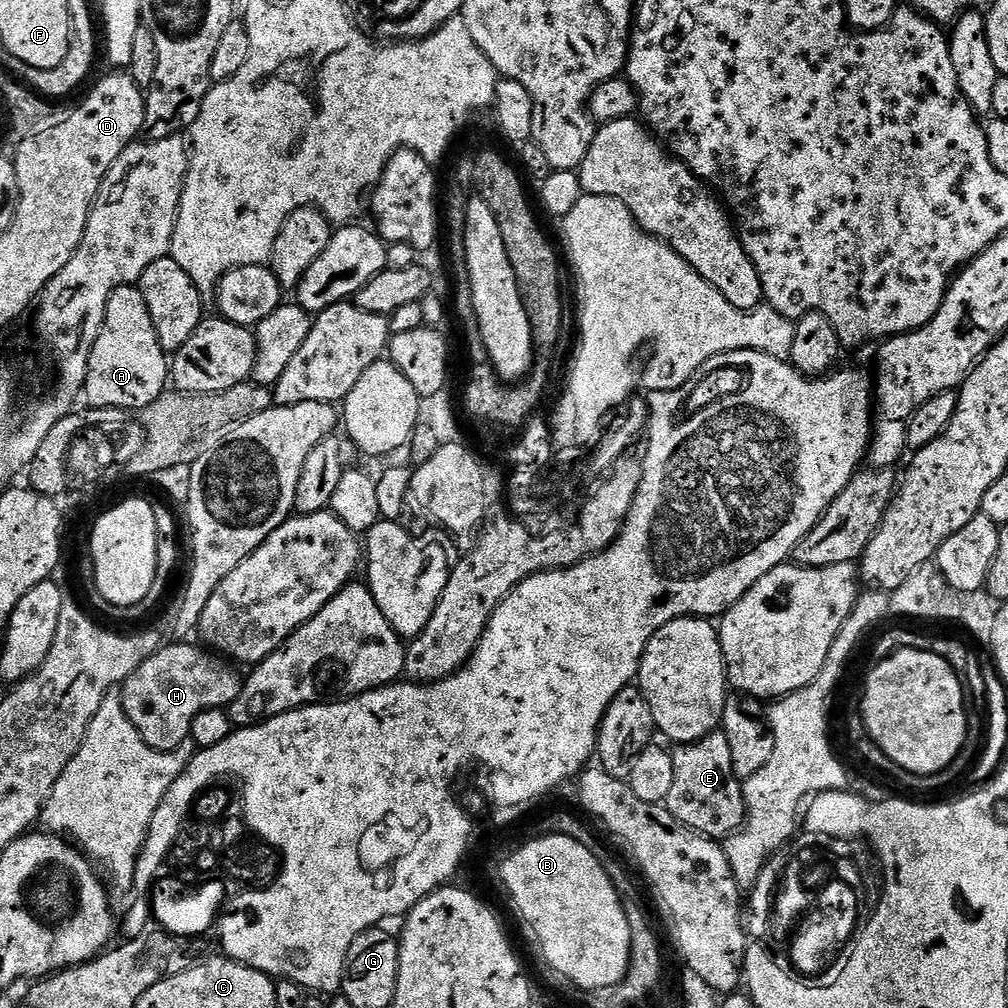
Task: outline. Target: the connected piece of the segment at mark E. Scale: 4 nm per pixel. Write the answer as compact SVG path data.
M723 730L709 733L689 744L678 744L671 749L674 764L674 784L666 807L678 822L702 836L727 838L744 823L744 786L734 774L730 759L730 744Z

